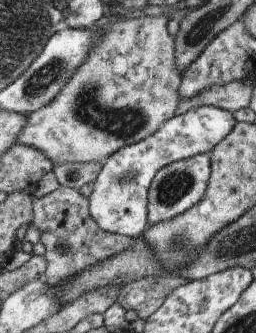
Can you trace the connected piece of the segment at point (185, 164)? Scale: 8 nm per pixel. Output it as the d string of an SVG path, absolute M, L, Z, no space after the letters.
M209 153L194 155L189 159L170 163L157 171L157 175L149 186L147 227L155 225L155 223L169 221L169 219L185 213L193 205L197 205L207 191L210 173L211 160Z

